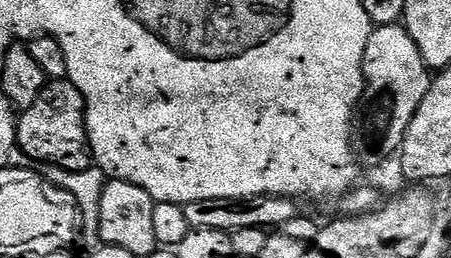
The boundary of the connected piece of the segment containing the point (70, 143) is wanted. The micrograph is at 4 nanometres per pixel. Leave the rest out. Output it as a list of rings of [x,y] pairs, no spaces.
[[[50,80],[33,105],[24,109],[16,121],[18,144],[27,157],[51,163],[70,172],[83,172],[94,165],[87,134],[84,98],[70,80]]]

